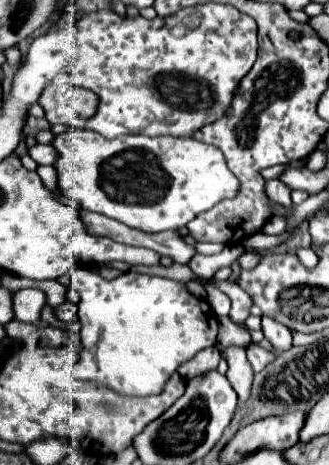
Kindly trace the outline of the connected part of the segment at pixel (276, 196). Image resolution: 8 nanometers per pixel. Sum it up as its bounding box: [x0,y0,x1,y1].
[266,180,292,208]

